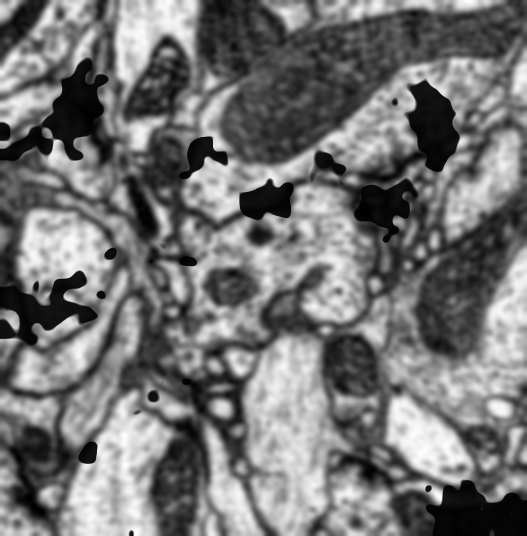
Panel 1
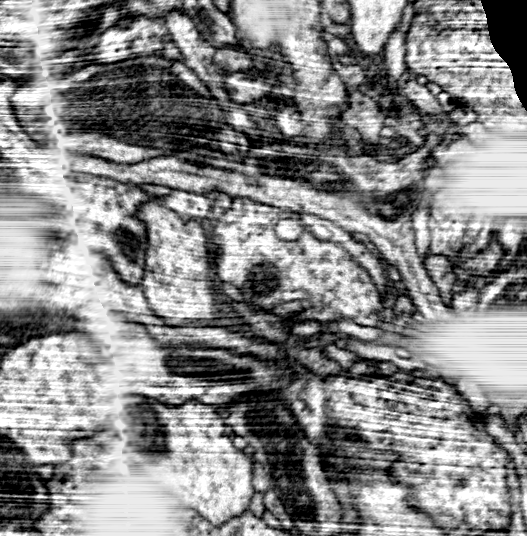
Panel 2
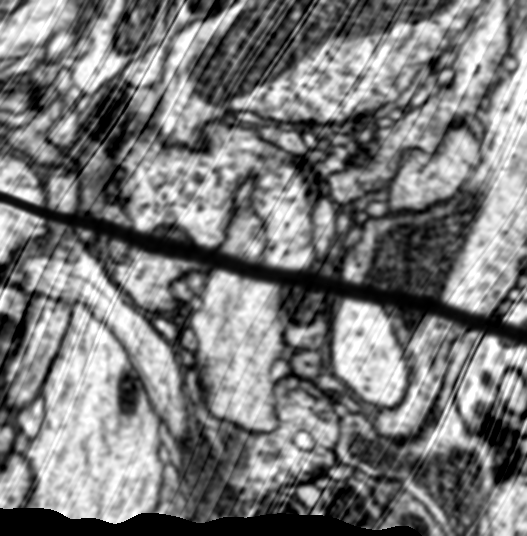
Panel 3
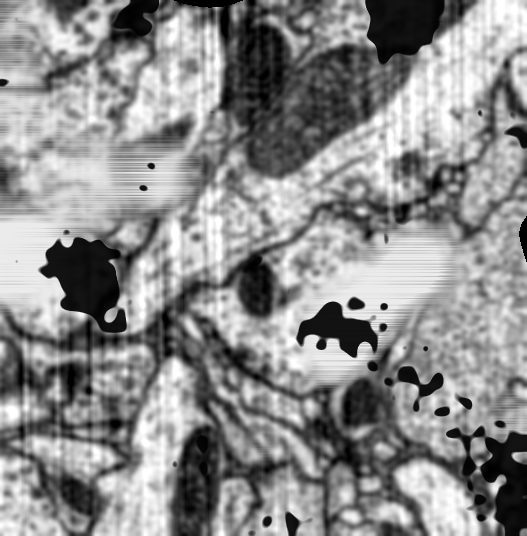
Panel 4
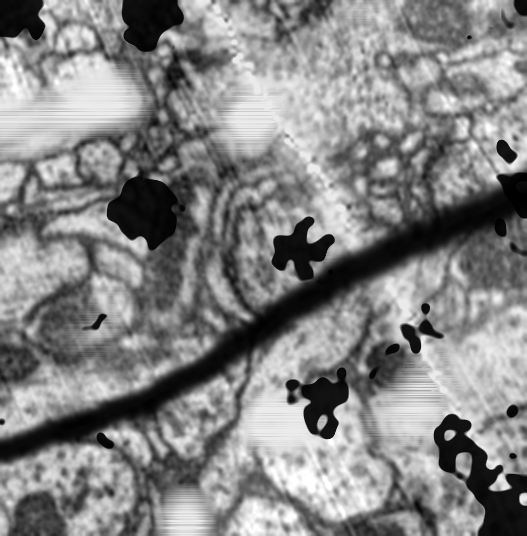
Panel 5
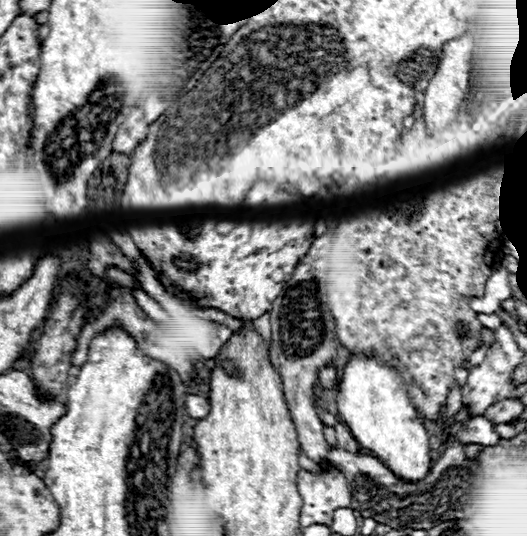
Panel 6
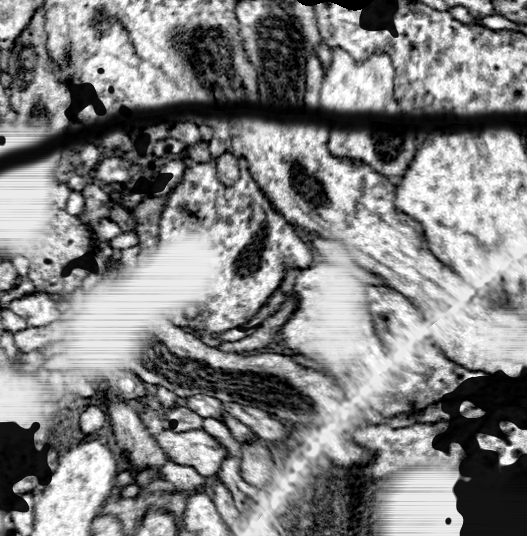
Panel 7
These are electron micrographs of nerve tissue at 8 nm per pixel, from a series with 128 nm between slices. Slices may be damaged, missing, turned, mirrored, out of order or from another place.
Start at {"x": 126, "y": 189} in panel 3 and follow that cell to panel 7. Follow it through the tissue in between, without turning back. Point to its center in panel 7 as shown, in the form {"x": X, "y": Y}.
{"x": 227, "y": 251}

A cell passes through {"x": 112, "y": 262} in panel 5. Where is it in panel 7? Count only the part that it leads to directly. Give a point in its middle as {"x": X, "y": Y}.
{"x": 254, "y": 468}

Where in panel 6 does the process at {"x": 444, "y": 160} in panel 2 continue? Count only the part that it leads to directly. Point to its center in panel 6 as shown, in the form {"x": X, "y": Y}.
{"x": 494, "y": 381}

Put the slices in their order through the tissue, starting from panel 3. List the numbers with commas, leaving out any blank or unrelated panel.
3, 1, 6, 4, 5, 7, 2

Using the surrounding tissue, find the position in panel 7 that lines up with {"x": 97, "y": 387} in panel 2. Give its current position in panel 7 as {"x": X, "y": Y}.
{"x": 425, "y": 183}

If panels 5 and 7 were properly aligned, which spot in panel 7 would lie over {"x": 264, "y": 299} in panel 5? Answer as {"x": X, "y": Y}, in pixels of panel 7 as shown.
{"x": 247, "y": 302}

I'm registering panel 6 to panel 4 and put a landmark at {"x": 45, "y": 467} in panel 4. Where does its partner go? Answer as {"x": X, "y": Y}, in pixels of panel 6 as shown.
{"x": 2, "y": 412}

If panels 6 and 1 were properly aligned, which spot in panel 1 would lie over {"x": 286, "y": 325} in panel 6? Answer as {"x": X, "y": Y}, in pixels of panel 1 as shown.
{"x": 339, "y": 362}

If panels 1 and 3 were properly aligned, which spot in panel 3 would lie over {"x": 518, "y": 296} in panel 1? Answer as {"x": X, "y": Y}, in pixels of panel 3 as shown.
{"x": 500, "y": 232}

